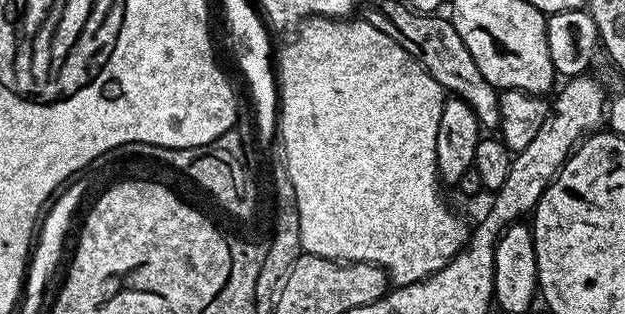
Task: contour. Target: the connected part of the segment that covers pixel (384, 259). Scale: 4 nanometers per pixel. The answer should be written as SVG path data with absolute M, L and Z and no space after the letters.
M316 16L308 19L295 34L295 41L284 46L283 53L279 56L279 66L277 65L277 136L279 140L283 139L282 163L295 191L302 251L336 262L376 264L387 273L390 283L395 286L426 280L445 267L462 248L466 248L469 239L469 224L467 228L466 222L457 213L447 209L447 204L439 193L441 181L437 170L437 122L441 122L445 99L443 87L408 52L401 50L401 46L397 46L397 42L389 38L389 34L381 34L377 26L362 18Z

